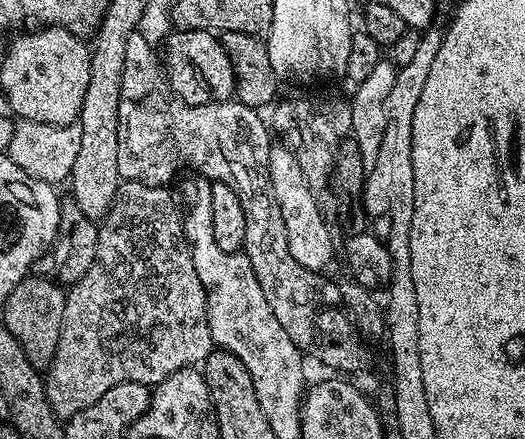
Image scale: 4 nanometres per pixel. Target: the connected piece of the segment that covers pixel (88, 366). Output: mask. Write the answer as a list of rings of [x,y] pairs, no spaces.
[[[122,181],[117,186],[113,206],[105,214],[97,231],[97,260],[89,268],[87,275],[83,275],[83,279],[68,286],[65,295],[65,310],[63,311],[63,327],[59,335],[55,359],[49,364],[43,377],[47,403],[51,403],[51,411],[55,411],[57,417],[68,419],[79,415],[79,411],[83,411],[83,407],[91,407],[91,403],[103,399],[103,395],[107,395],[107,391],[111,391],[111,387],[124,381],[143,383],[150,387],[163,383],[163,379],[175,375],[175,371],[200,366],[215,348],[207,319],[207,299],[203,291],[203,283],[199,283],[199,275],[195,275],[193,250],[185,237],[183,213],[179,208],[178,198],[176,196],[173,198],[168,193],[169,191],[164,185],[148,185],[138,181]]]

